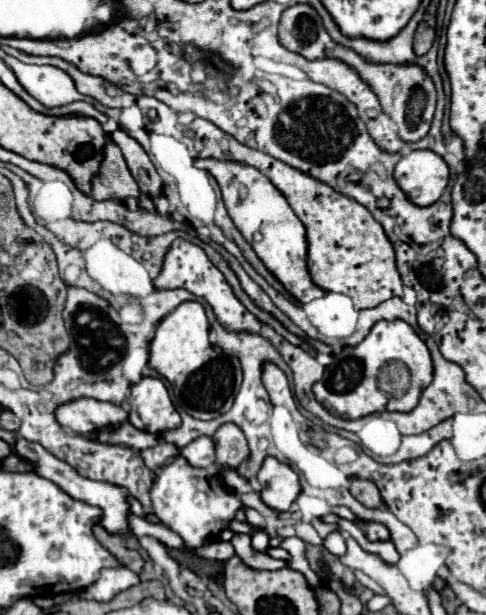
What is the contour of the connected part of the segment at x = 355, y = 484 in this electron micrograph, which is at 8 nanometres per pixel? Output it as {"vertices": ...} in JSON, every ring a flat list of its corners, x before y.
{"vertices":[[356,476,350,478,350,492,354,494,354,498,358,498,368,508,378,508,382,504,382,498,380,498,376,484,370,480,362,480]]}

